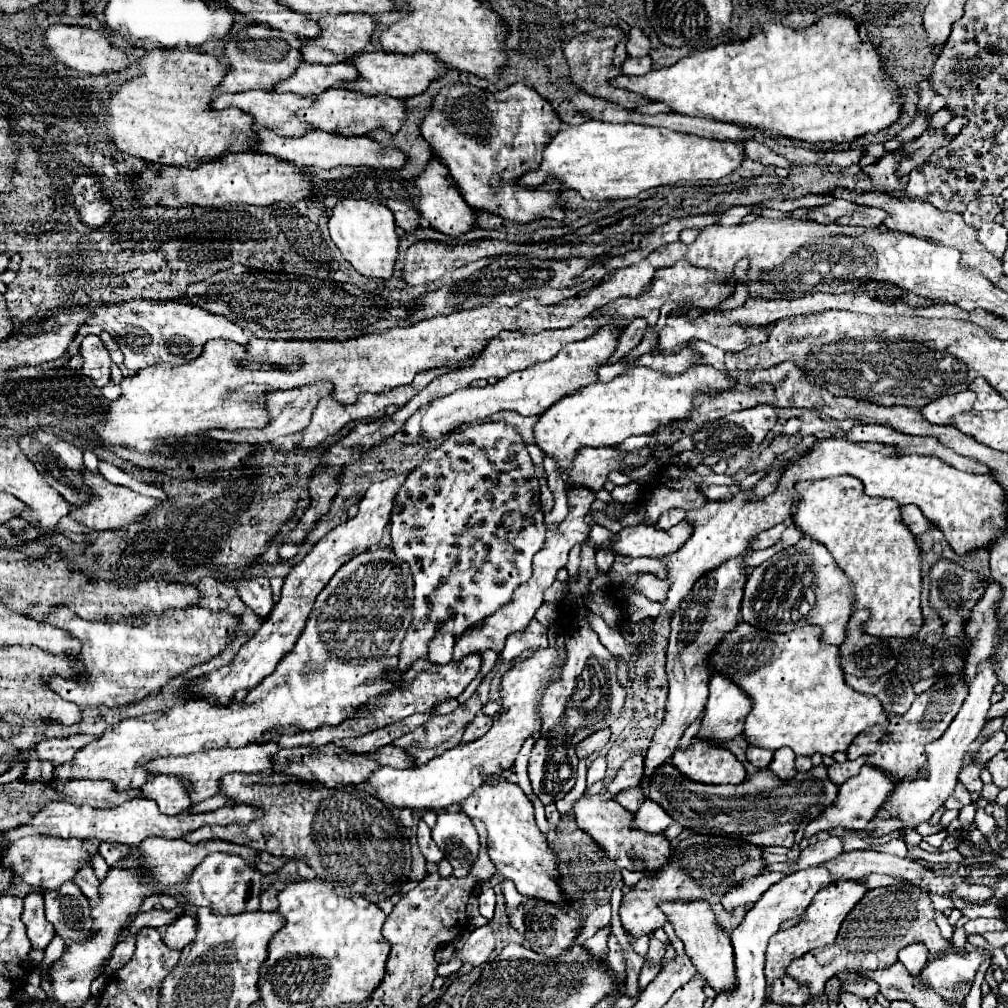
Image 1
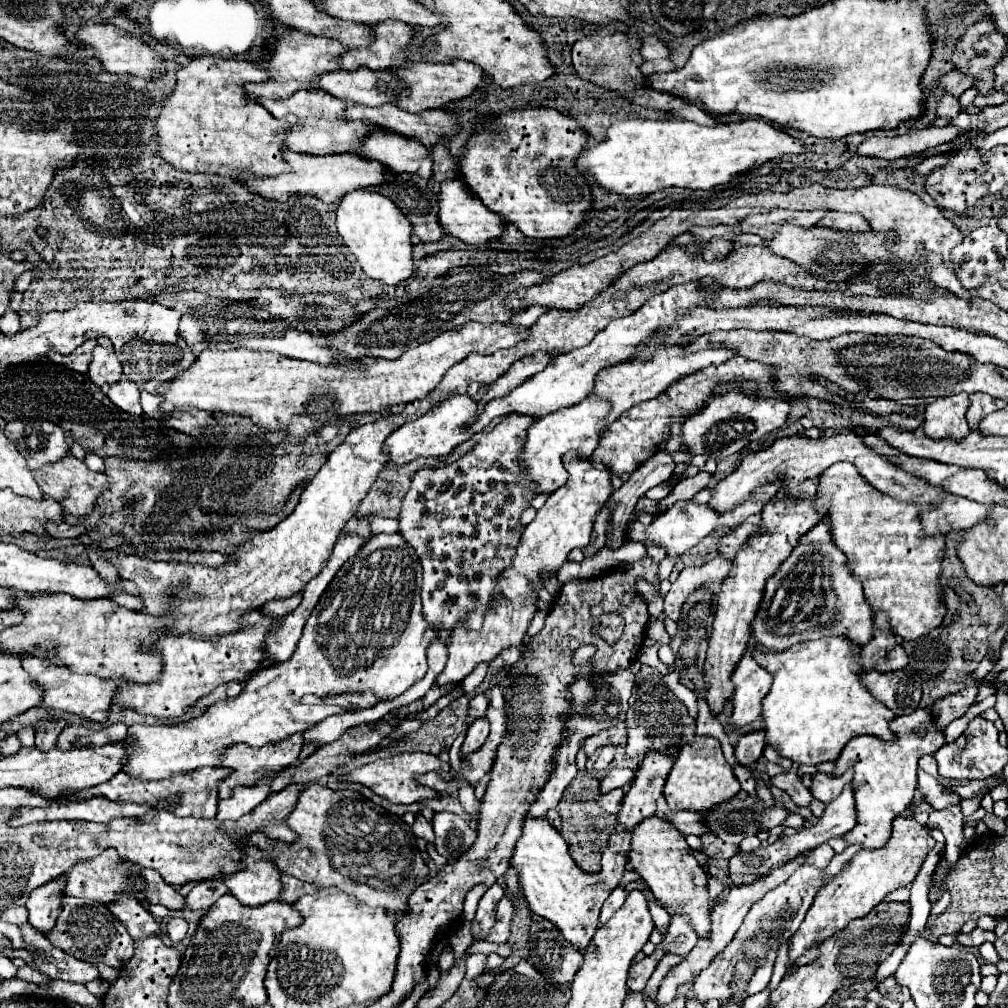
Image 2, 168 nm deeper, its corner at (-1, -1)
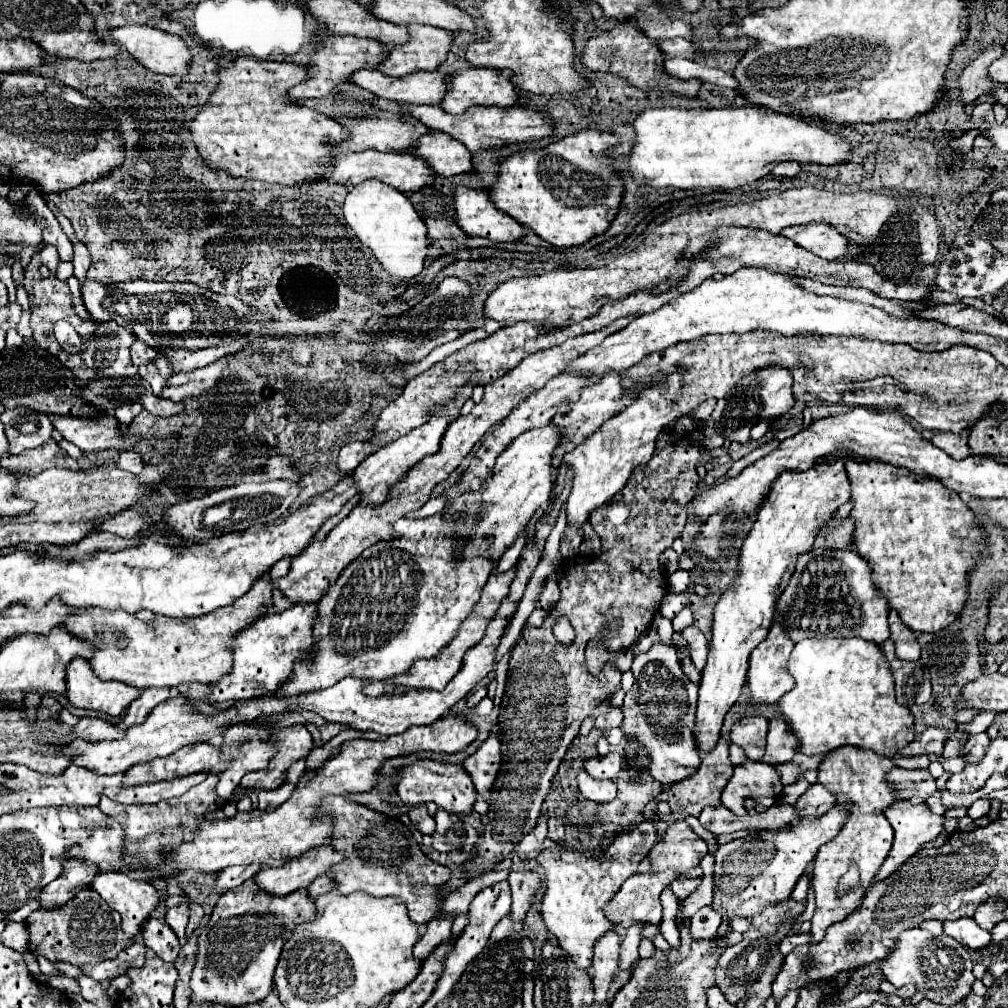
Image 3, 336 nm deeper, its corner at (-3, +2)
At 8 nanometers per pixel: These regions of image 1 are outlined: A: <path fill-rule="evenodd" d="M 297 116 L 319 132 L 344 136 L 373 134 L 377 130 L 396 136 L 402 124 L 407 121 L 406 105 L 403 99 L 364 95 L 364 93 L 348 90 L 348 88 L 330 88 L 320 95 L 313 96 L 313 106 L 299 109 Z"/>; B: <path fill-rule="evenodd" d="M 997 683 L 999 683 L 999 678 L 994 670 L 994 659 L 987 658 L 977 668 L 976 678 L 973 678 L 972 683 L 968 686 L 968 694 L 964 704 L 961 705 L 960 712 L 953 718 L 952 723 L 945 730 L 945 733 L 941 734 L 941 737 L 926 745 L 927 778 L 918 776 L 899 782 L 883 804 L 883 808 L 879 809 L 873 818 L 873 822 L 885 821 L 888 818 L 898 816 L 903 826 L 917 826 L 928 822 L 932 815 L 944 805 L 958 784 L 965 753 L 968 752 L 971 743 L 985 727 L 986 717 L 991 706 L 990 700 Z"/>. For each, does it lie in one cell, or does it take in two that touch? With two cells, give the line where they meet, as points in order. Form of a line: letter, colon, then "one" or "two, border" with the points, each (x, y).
A: one
B: one

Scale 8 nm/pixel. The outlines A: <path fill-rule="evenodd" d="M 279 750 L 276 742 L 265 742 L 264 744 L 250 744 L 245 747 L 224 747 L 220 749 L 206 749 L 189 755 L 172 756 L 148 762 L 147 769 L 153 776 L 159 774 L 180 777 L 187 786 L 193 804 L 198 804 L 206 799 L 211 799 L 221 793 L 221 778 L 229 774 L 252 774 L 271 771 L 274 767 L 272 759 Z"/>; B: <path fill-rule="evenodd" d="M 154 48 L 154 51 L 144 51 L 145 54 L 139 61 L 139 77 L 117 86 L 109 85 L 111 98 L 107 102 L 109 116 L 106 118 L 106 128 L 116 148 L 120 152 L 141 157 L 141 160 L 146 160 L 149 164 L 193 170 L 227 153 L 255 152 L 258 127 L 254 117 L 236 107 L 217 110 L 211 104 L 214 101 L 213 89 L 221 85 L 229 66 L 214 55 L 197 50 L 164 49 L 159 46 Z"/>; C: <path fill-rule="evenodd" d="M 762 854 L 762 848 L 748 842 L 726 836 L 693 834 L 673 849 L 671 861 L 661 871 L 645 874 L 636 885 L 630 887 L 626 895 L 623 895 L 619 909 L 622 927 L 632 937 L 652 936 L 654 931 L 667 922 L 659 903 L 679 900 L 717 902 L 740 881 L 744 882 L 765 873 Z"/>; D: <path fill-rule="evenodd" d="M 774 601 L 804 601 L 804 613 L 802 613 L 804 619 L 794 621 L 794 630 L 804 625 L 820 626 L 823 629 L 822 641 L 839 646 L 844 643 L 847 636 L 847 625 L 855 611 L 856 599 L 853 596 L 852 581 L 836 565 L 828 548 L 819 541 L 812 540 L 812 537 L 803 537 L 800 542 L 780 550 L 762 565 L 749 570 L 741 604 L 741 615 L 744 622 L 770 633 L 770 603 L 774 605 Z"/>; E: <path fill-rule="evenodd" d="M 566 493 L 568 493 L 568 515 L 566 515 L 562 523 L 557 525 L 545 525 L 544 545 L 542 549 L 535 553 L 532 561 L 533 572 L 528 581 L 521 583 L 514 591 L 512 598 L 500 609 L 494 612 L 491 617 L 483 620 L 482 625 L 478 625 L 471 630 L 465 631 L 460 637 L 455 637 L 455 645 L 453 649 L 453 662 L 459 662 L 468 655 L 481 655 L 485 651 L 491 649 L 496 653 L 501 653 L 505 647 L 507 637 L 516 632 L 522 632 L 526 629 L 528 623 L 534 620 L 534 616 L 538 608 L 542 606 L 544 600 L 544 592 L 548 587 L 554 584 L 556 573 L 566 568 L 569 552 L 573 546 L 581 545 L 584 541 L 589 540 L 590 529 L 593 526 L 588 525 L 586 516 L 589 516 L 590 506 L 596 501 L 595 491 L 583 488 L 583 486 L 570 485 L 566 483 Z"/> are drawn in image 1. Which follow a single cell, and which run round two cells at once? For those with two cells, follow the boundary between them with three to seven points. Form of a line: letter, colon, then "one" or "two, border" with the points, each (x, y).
A: one
B: one
C: one
D: one
E: one

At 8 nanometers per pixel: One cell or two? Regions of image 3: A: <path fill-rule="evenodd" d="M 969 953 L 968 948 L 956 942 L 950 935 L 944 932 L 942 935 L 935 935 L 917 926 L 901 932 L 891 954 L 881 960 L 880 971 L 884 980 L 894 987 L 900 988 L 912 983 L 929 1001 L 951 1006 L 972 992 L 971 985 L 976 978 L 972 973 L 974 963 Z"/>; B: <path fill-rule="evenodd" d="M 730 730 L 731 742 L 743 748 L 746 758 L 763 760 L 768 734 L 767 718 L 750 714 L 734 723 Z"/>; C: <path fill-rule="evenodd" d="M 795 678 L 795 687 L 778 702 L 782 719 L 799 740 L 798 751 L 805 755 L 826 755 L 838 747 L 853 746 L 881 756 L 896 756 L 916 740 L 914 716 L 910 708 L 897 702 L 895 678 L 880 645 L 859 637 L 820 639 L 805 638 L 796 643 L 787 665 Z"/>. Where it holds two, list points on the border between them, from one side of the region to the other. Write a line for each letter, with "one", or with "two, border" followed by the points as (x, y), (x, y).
A: one
B: one
C: one

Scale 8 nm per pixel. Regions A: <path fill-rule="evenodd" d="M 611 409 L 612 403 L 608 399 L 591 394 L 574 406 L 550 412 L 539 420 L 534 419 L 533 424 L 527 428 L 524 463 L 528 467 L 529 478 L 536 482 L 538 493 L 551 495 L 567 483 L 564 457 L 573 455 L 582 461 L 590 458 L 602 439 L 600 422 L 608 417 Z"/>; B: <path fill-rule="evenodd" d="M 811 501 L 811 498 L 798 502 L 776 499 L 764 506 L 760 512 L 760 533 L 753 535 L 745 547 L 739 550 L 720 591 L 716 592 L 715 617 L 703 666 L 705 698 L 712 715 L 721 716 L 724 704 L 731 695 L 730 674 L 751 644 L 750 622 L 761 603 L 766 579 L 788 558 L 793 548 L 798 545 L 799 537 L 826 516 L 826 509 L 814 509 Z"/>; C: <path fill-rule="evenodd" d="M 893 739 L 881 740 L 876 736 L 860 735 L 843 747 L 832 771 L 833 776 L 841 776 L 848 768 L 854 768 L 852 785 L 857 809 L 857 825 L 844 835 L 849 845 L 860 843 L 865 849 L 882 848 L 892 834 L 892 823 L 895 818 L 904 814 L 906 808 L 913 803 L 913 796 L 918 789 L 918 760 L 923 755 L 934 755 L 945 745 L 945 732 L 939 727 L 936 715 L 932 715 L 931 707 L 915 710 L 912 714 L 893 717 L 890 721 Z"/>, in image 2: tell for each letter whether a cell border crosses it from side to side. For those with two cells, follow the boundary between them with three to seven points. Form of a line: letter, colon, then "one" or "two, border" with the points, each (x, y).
A: one
B: one
C: one

